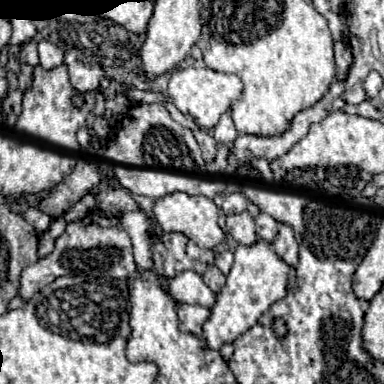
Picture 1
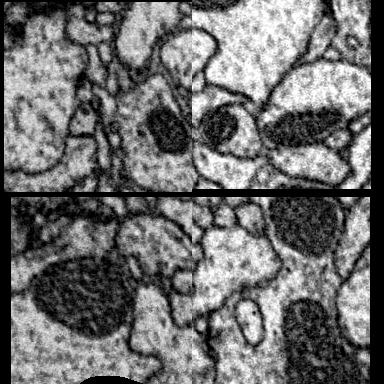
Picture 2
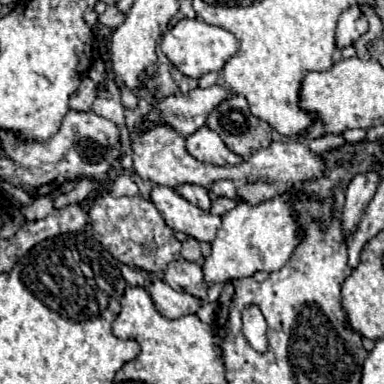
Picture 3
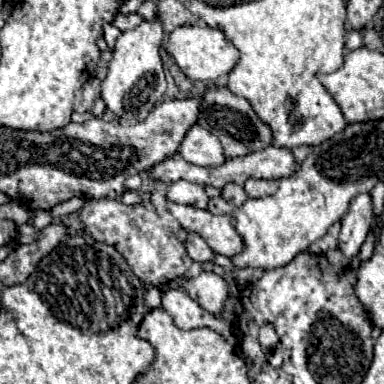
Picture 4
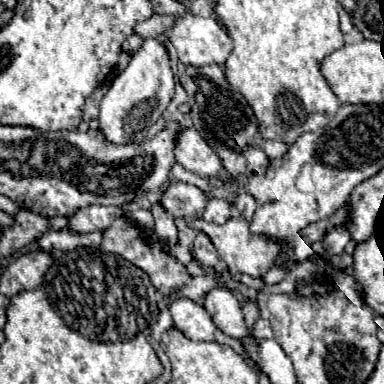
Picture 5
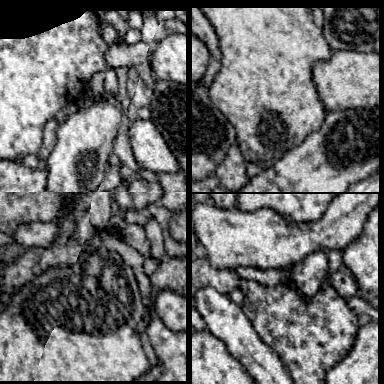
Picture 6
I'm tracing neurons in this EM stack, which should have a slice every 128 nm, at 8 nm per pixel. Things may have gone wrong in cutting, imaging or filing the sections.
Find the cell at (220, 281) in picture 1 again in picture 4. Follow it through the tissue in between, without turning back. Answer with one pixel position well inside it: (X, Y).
(200, 252)

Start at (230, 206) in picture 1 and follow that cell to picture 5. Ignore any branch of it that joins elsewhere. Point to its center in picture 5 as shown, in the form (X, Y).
(245, 204)

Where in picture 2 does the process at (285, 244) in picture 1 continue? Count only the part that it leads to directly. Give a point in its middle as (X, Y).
(249, 215)

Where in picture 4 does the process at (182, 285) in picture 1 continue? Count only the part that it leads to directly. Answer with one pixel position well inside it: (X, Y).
(207, 288)

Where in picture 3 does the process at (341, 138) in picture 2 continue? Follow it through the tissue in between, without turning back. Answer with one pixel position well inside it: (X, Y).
(325, 144)

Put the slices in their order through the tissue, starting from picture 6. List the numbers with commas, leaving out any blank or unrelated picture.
6, 5, 4, 3, 2, 1

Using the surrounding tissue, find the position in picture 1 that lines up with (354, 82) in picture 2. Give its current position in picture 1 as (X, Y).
(380, 131)

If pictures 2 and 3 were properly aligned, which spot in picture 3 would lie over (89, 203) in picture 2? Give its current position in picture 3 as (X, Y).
(74, 187)

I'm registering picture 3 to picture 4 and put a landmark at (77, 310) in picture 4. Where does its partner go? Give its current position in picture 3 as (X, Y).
(66, 298)

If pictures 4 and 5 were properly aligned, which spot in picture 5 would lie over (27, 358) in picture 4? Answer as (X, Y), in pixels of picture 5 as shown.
(35, 369)

